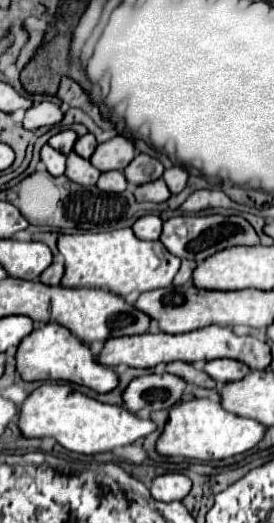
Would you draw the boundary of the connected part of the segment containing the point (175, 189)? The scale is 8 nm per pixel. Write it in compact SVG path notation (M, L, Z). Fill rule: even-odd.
M175 165L175 167L171 167L171 169L167 169L165 173L163 173L163 179L165 179L165 183L167 183L167 187L169 187L169 191L175 195L175 193L181 193L183 189L185 189L185 185L187 185L187 171L183 169L183 167L179 167L179 165Z

